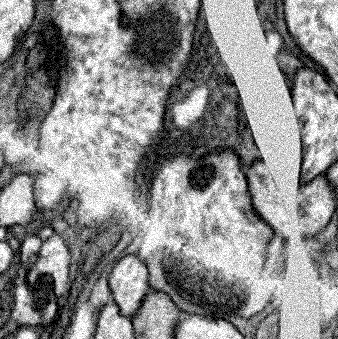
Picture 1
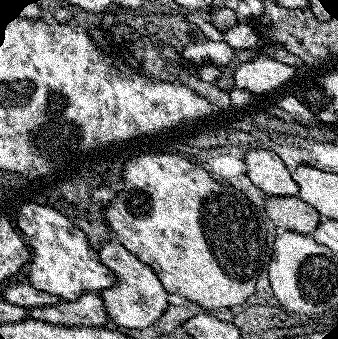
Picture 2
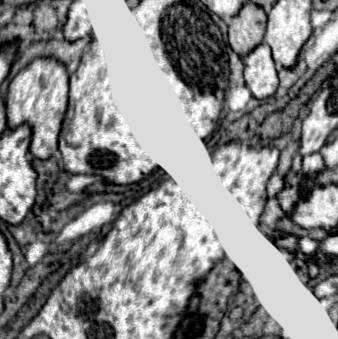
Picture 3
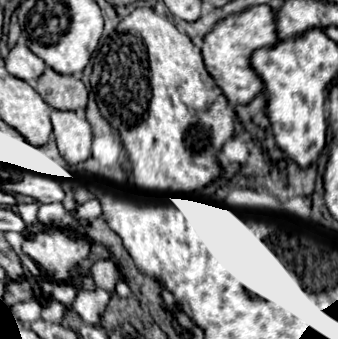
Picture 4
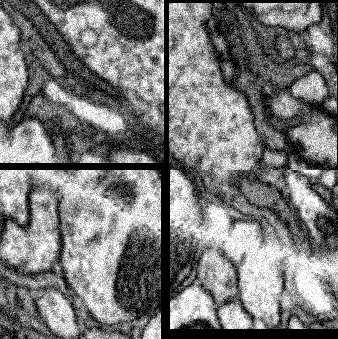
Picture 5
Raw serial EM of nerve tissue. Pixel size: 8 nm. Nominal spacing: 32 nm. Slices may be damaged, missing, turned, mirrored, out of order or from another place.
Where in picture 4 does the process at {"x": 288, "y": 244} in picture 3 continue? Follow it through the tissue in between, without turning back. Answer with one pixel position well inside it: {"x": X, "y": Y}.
{"x": 104, "y": 274}

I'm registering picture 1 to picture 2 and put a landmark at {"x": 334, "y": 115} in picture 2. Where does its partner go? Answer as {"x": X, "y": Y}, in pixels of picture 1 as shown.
{"x": 48, "y": 314}

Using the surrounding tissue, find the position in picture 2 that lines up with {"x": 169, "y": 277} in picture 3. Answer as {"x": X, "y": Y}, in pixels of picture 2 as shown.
{"x": 137, "y": 105}

